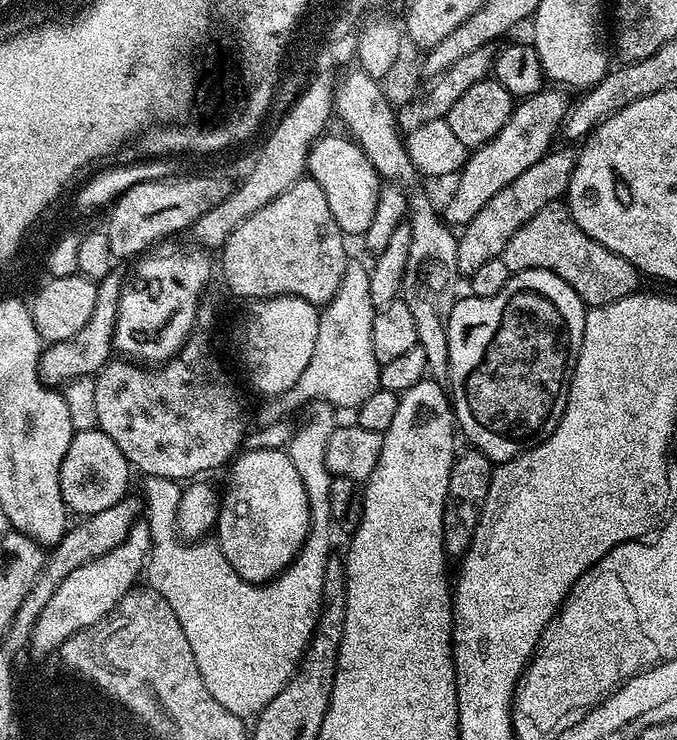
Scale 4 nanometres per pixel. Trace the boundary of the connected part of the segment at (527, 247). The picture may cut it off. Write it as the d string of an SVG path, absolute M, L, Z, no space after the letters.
M564 202L542 206L542 210L538 210L538 214L534 214L534 218L530 218L530 222L522 225L514 238L506 242L502 258L509 273L541 268L558 274L558 278L566 281L584 299L585 305L593 308L629 296L641 287L642 273L626 258L587 236L582 226L574 222Z

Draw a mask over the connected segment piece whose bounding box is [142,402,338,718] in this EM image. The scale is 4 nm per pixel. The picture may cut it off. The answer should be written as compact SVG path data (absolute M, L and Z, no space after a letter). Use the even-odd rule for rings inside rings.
M327 402L317 403L316 409L304 420L301 428L293 431L290 442L286 446L288 457L294 462L294 470L302 478L302 486L306 490L308 509L310 510L310 531L300 552L292 560L292 565L284 569L275 580L267 584L251 584L246 582L226 562L226 554L222 554L219 544L208 538L195 542L179 542L176 530L176 502L178 499L177 481L161 476L147 477L143 482L143 501L146 503L146 519L150 526L152 548L149 550L146 565L147 583L174 610L174 618L182 622L182 631L190 642L190 650L194 650L194 662L198 662L198 674L206 682L206 690L214 694L230 714L241 718L255 717L286 686L286 682L296 672L300 659L308 649L308 640L316 625L323 602L323 568L328 556L334 552L332 540L328 537L328 527L333 527L330 506L330 490L333 475L326 466L326 442L330 442L330 434L338 426L334 408Z

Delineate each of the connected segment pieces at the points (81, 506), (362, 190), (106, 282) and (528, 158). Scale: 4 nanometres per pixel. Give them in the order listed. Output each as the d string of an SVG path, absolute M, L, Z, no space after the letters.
M99 427L77 431L66 450L60 470L61 494L66 508L86 517L98 514L98 510L106 510L106 506L114 506L114 502L121 500L129 491L128 472L128 459Z
M325 134L312 145L307 171L311 179L322 186L330 212L338 222L341 232L346 236L363 235L373 221L374 206L377 205L382 180L360 145L346 136L344 138Z
M114 270L110 275L105 276L103 280L96 284L96 301L94 302L94 314L82 330L78 330L72 338L66 338L57 344L48 344L40 355L39 375L40 379L49 386L64 386L80 377L89 377L95 374L113 359L114 345L114 326L116 325L116 315L118 314L118 302L120 301L120 290L122 287L122 276L120 280L119 271Z
M545 86L533 96L525 96L513 107L510 118L490 142L481 148L471 149L470 155L464 161L464 167L455 177L456 189L452 197L442 206L442 217L449 226L463 226L468 224L502 190L502 186L510 186L522 170L530 170L534 162L541 160L553 147L552 139L561 131L564 119L568 114L570 99L563 87Z

